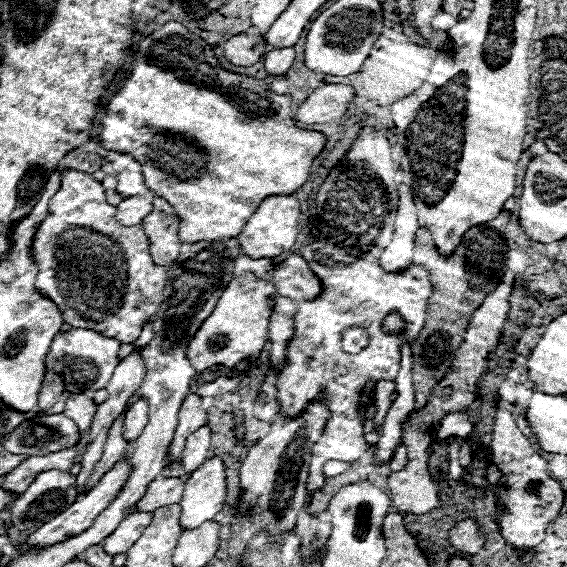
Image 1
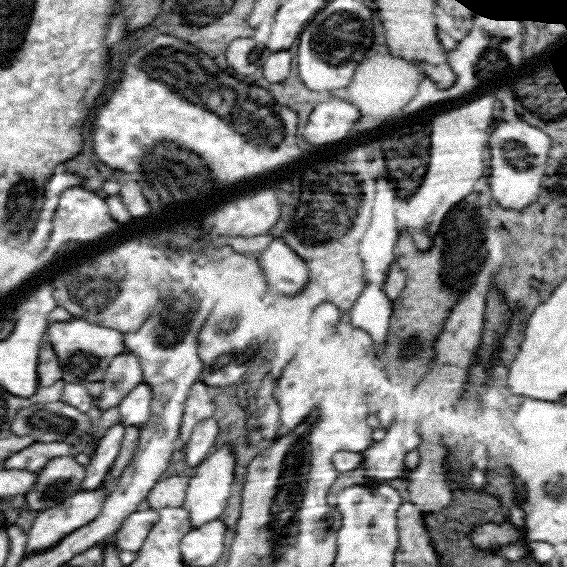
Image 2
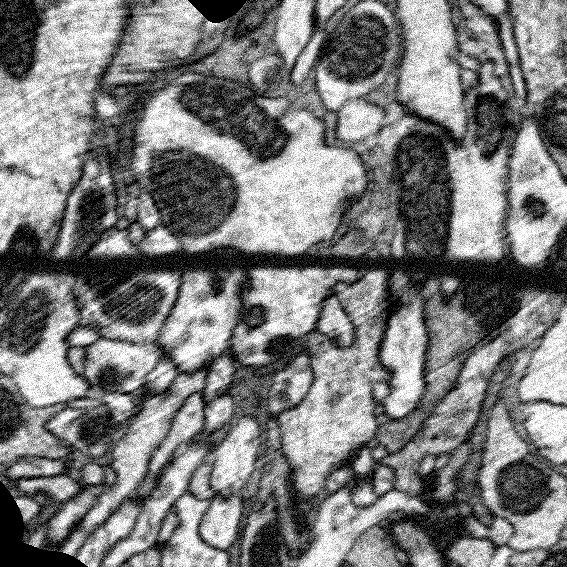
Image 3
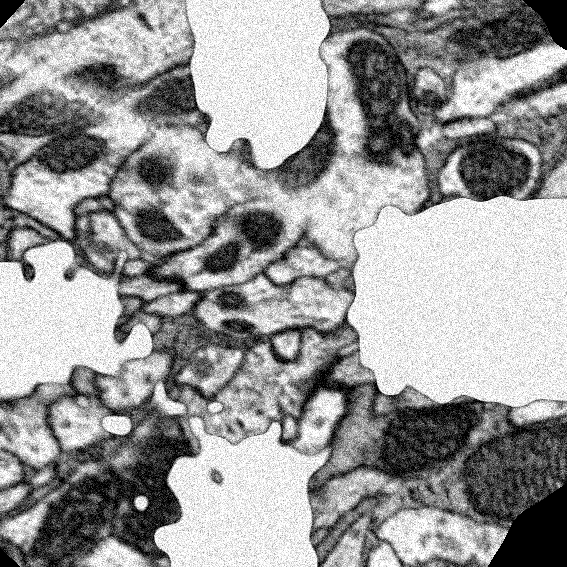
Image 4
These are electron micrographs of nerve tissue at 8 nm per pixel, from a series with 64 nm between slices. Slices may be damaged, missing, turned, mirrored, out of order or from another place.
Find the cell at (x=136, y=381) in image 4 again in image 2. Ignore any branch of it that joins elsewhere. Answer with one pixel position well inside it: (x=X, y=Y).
(x=207, y=496)

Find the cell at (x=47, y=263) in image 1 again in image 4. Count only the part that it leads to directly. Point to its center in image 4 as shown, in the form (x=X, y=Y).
(x=164, y=203)

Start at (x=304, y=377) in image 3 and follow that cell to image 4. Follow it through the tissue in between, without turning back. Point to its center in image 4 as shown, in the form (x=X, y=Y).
(x=211, y=367)

